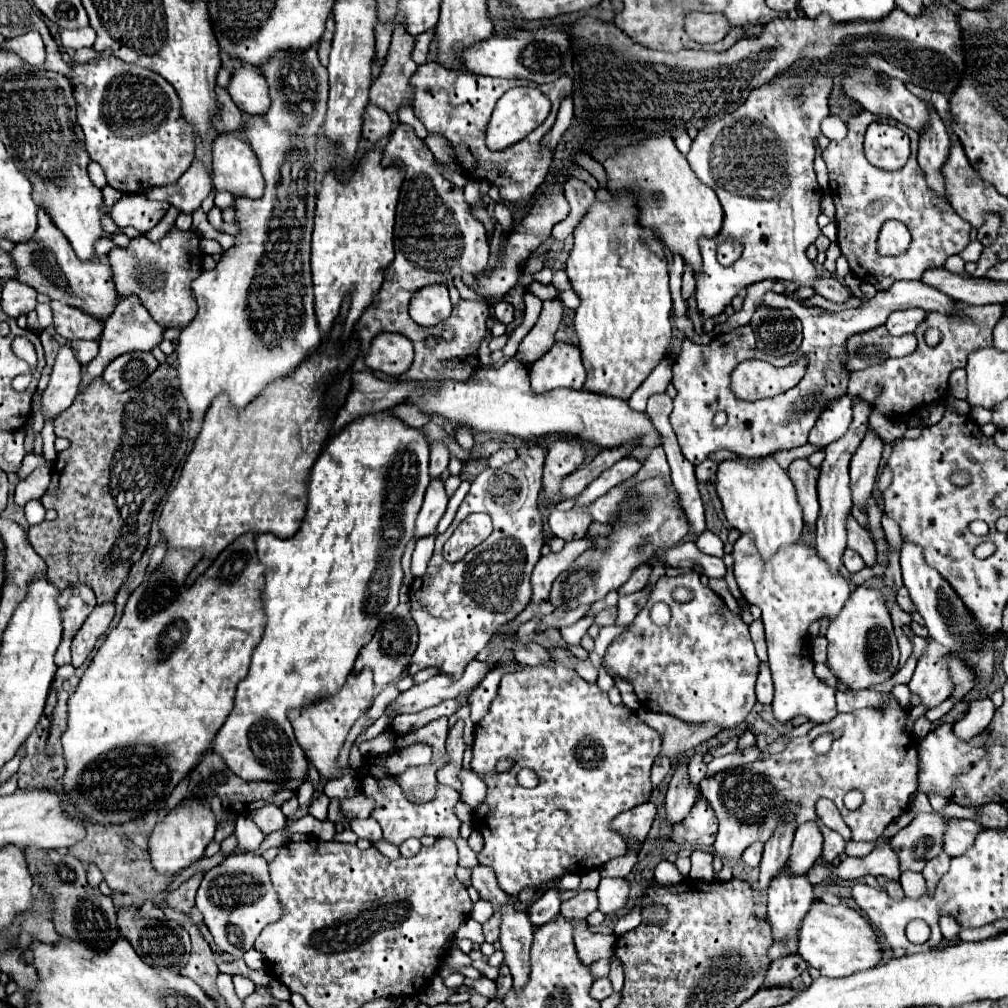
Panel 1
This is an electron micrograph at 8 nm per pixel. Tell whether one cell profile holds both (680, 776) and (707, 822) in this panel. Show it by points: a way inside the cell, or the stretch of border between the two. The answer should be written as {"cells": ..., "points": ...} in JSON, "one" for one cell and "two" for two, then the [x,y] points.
{"cells":"two","points":[[670,830],[673,828],[673,825],[678,825],[685,819],[695,806],[696,801]]}

